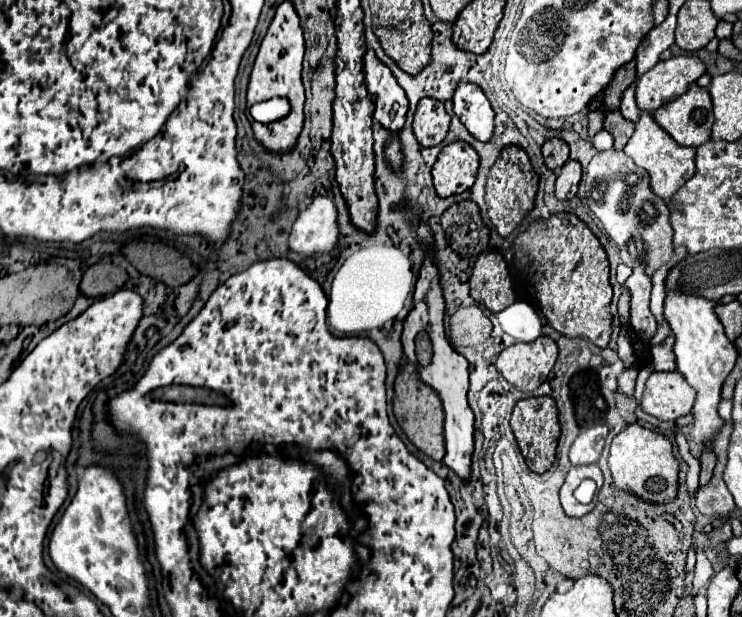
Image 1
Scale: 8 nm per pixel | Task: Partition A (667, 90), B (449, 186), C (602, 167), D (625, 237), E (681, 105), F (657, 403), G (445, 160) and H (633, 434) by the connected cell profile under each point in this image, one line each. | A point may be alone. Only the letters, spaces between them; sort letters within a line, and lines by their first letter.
A
B G
C D
E
F
H

